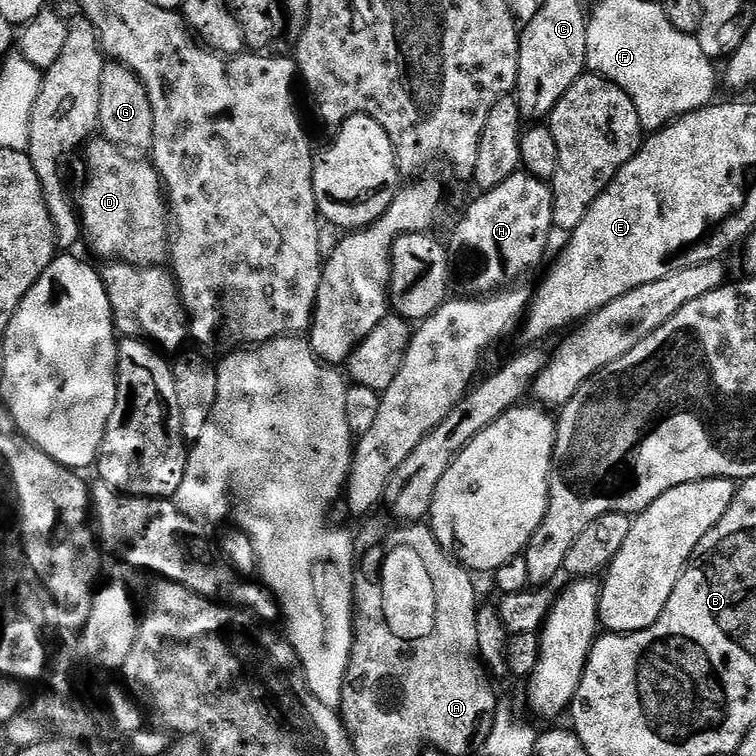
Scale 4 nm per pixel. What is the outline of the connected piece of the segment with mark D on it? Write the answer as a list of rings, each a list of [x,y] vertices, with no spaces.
[[[96,138],[87,145],[88,181],[84,184],[80,196],[78,192],[78,207],[80,223],[86,244],[93,248],[108,262],[125,262],[127,264],[143,264],[145,266],[160,266],[170,256],[170,209],[166,199],[164,185],[156,172],[155,164],[144,160],[131,160],[127,151],[121,150],[109,140]]]

